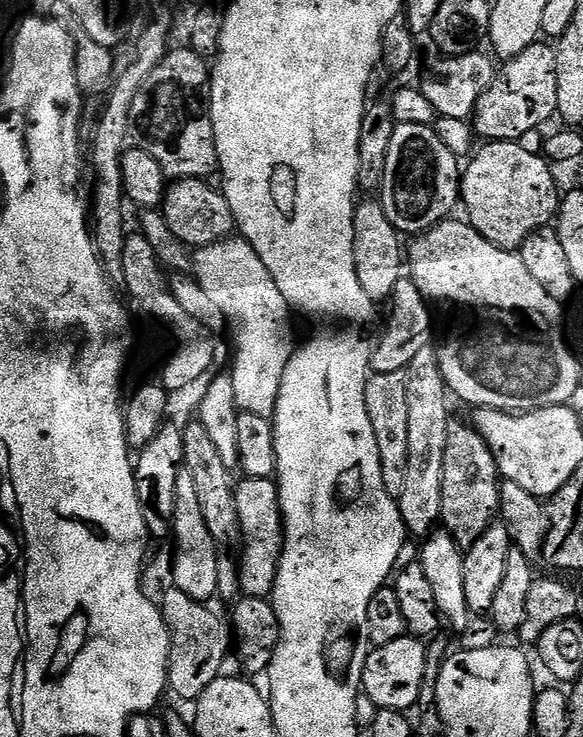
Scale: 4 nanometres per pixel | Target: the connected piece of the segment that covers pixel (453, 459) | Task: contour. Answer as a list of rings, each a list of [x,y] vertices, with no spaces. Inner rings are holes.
[[[453,422],[448,427],[446,438],[446,460],[442,474],[443,527],[467,550],[482,538],[484,531],[497,519],[500,510],[500,485],[502,477],[490,446],[478,434],[471,423]]]

